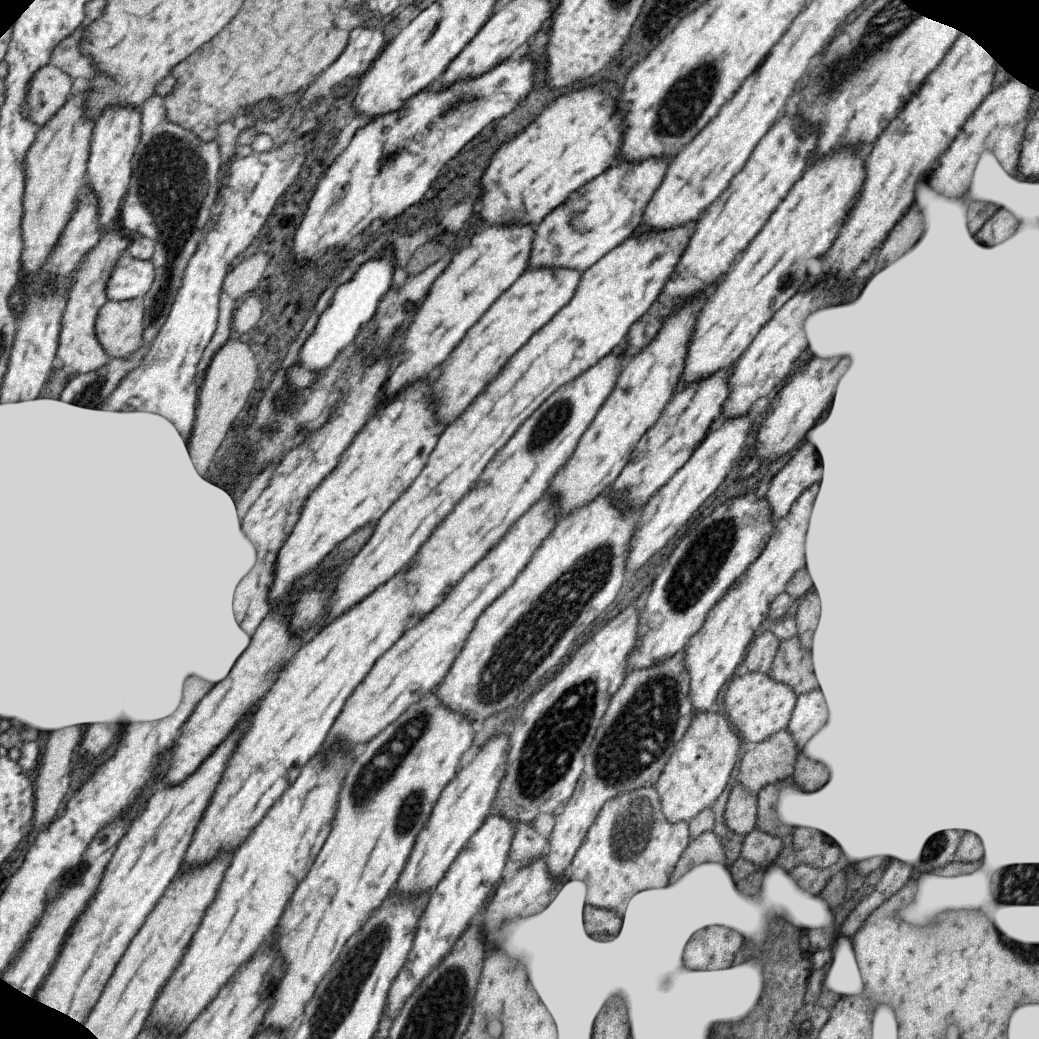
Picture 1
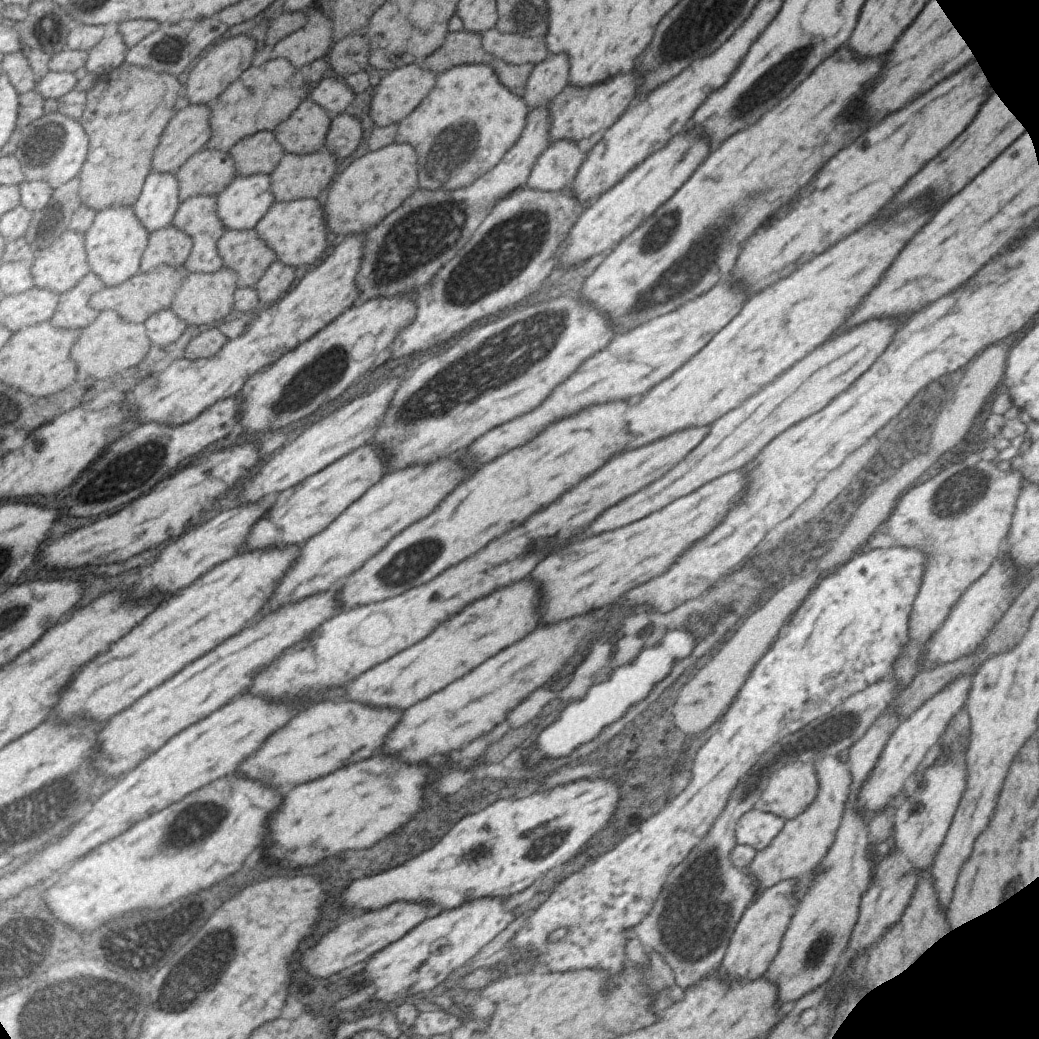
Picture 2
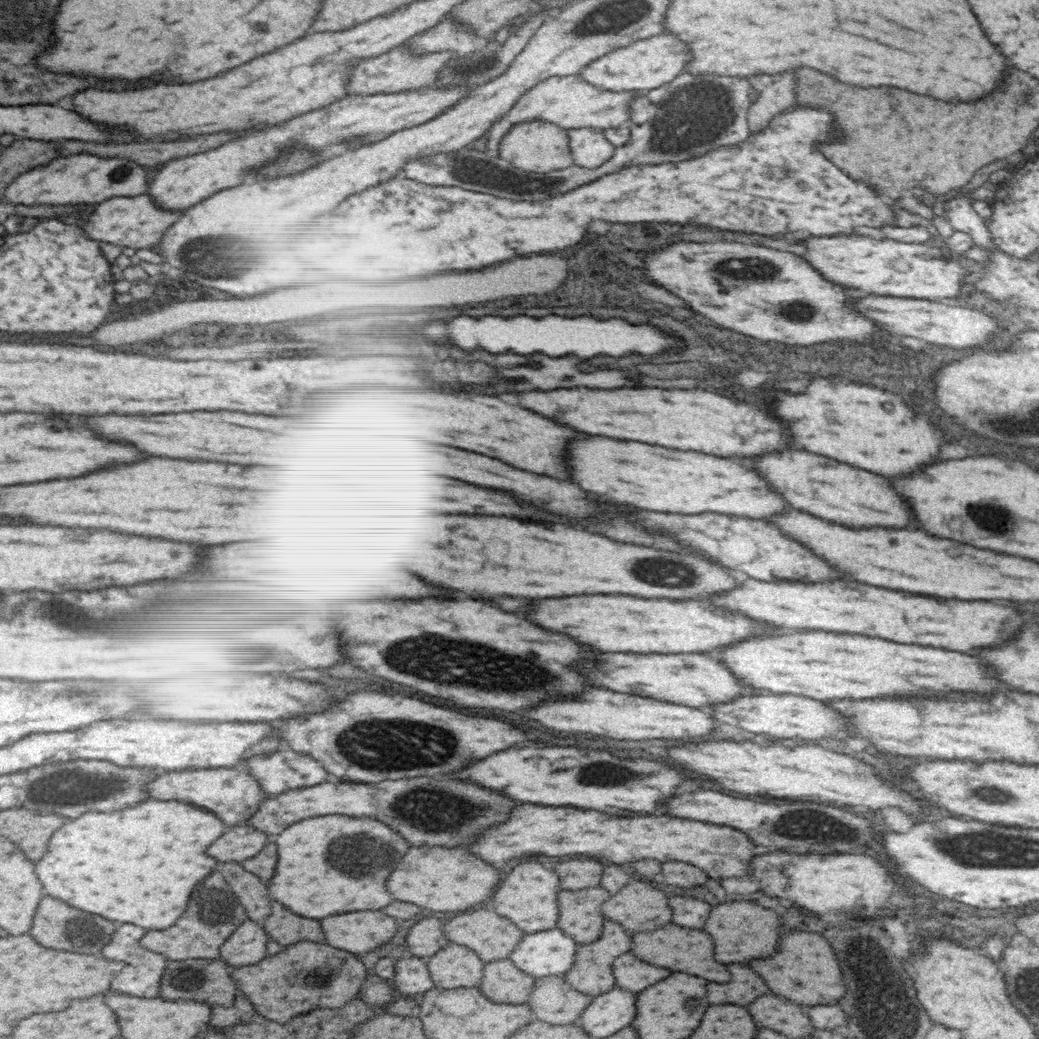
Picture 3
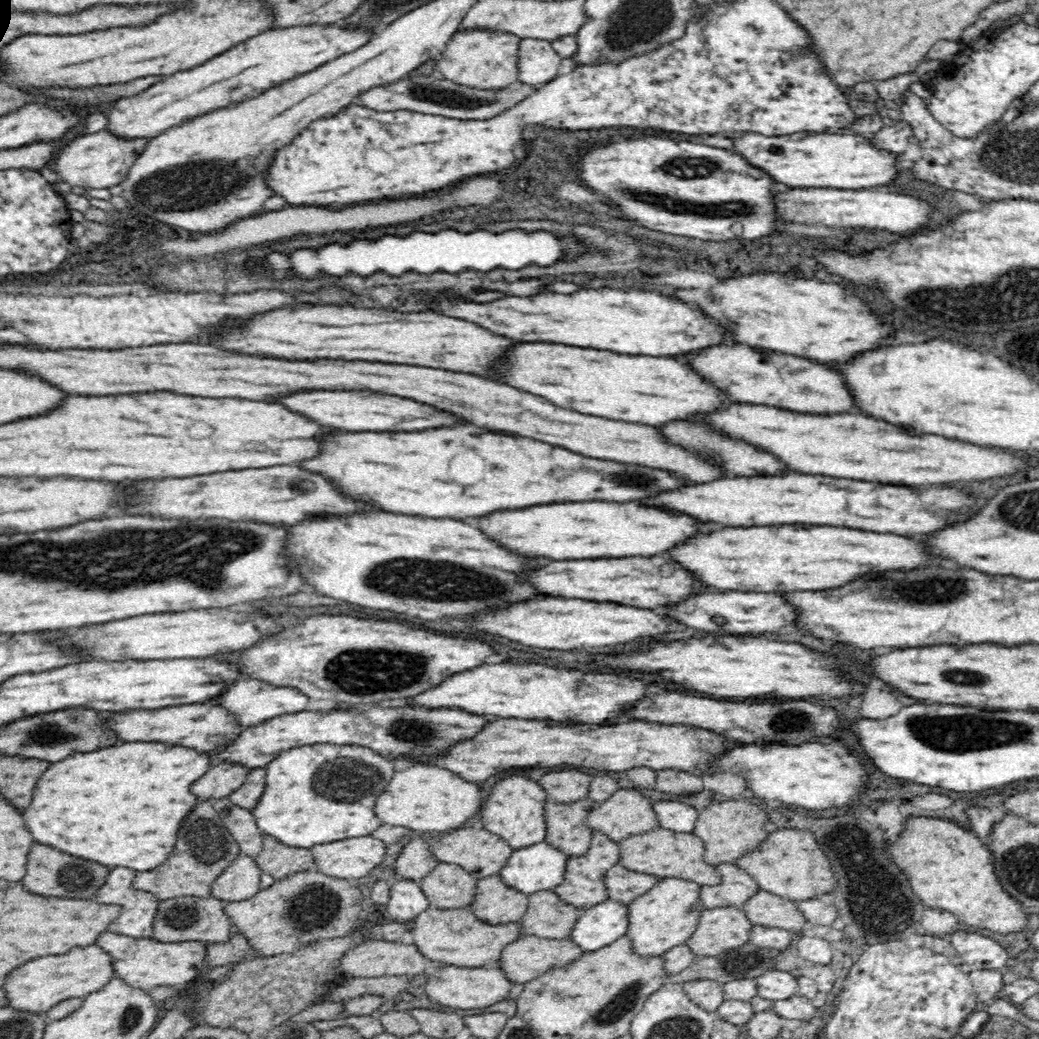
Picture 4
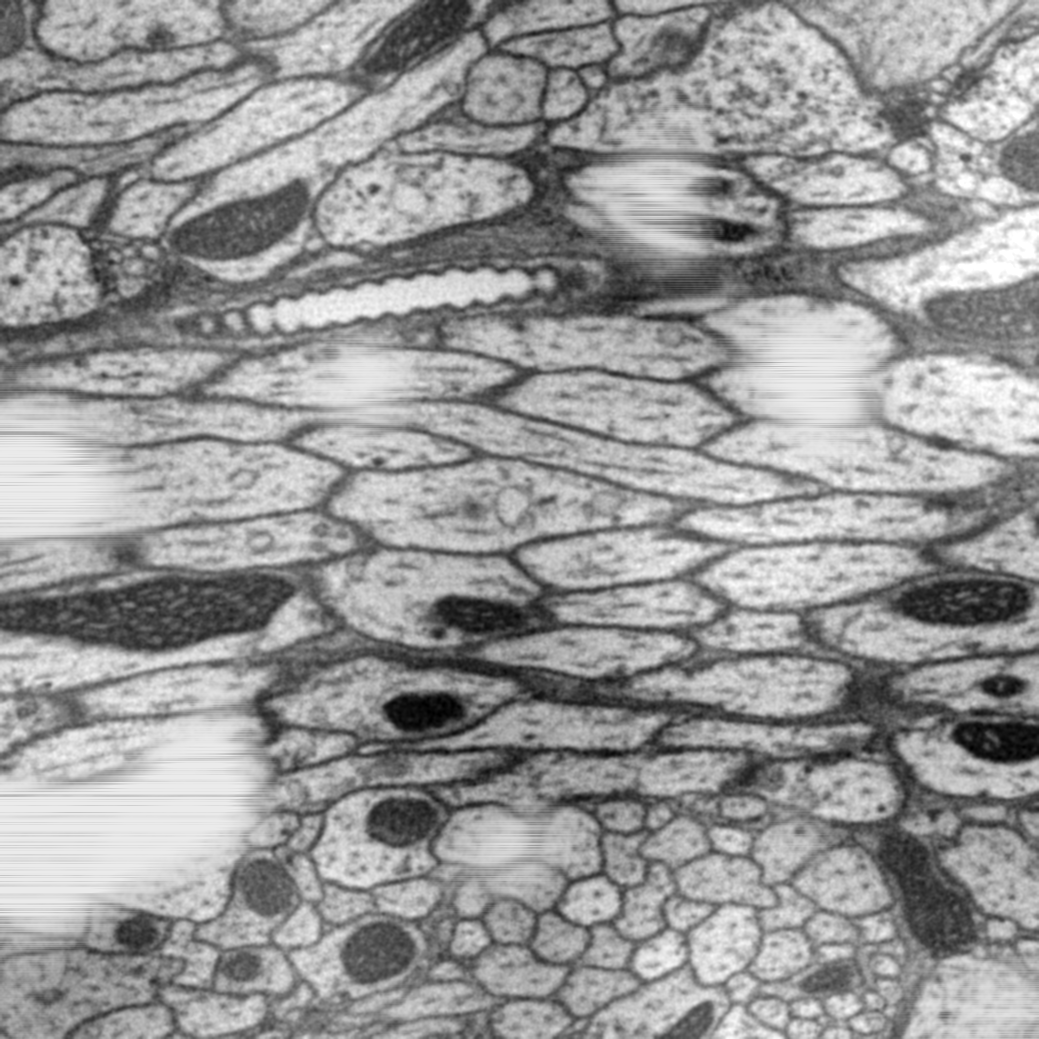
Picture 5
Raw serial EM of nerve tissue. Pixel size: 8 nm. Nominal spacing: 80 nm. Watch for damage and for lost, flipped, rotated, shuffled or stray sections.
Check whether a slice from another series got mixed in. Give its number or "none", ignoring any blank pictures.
none

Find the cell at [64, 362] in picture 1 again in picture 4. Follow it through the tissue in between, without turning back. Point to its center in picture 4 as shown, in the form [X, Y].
[525, 17]

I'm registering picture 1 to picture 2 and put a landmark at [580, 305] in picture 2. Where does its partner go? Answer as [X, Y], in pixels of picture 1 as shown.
[458, 725]

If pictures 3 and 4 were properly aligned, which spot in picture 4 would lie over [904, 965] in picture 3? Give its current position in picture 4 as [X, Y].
[903, 857]

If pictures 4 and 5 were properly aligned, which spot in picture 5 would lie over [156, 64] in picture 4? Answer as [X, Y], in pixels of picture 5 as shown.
[183, 116]

